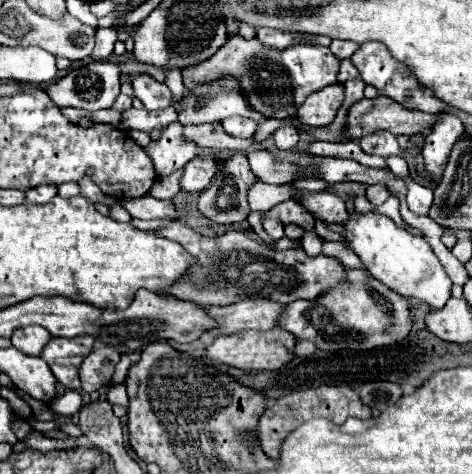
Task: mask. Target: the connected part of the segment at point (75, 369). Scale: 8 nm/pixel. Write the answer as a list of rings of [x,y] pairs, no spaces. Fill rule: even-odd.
[[[81,334],[75,338],[51,338],[41,350],[41,358],[49,364],[51,372],[69,390],[79,390],[79,366],[83,358],[93,350],[95,338]]]

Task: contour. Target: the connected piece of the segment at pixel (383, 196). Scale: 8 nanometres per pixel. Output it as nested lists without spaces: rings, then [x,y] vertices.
[[[383,183],[369,186],[366,193],[367,199],[375,206],[382,205],[390,196],[387,187]]]

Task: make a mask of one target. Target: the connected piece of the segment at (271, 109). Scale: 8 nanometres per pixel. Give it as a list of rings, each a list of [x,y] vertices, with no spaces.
[[[235,34],[209,60],[181,68],[181,74],[183,74],[183,84],[189,92],[197,84],[209,84],[225,76],[235,76],[239,78],[239,88],[249,108],[253,108],[265,118],[287,118],[295,114],[295,110],[305,102],[309,94],[323,90],[329,84],[335,84],[337,68],[339,68],[339,58],[335,58],[329,48],[299,44],[299,46],[289,46],[285,50],[275,50],[263,46],[257,38],[245,40],[243,36]]]

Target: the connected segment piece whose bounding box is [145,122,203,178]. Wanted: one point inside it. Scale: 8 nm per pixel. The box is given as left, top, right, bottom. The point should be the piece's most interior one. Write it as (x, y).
(171, 152)

